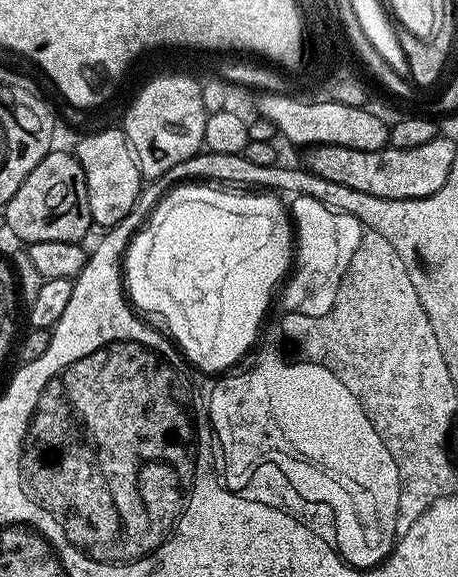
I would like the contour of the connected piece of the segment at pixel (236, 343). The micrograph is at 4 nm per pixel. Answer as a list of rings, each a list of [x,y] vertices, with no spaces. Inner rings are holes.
[[[180,183],[160,199],[158,207],[148,217],[147,224],[135,234],[131,246],[127,249],[125,271],[131,277],[131,293],[135,293],[135,301],[139,301],[139,305],[147,305],[147,309],[155,309],[157,315],[164,317],[165,325],[172,329],[179,341],[183,341],[184,355],[192,362],[198,362],[199,366],[218,372],[230,370],[252,352],[259,336],[259,326],[262,325],[264,317],[268,316],[263,309],[263,301],[267,301],[273,285],[286,278],[292,268],[292,219],[284,203],[282,205],[275,197],[278,196],[267,191],[232,191],[227,187],[212,187],[207,183]]]

